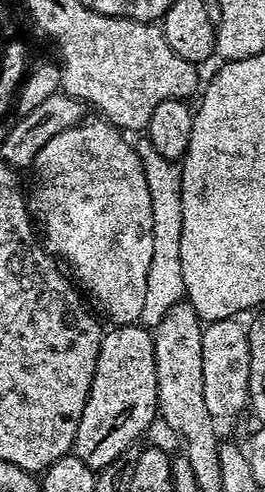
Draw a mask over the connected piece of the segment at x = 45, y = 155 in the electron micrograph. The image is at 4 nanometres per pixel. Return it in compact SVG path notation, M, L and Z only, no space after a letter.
M83 121L77 123L72 129L64 129L64 133L56 133L56 137L52 137L52 141L48 141L44 145L44 149L40 149L40 153L34 158L32 174L34 174L34 188L28 191L28 206L33 222L40 228L41 238L44 240L44 246L51 255L57 257L67 268L68 266L74 270L73 278L80 284L81 290L87 296L98 302L97 310L107 315L114 325L134 325L137 324L141 317L141 310L144 309L145 290L148 289L148 273L149 265L152 263L152 245L154 244L154 222L152 221L152 213L154 205L150 196L149 185L145 181L145 173L142 168L141 161L137 157L135 148L130 143L126 144L121 139L119 128L105 122L90 123L91 121Z

